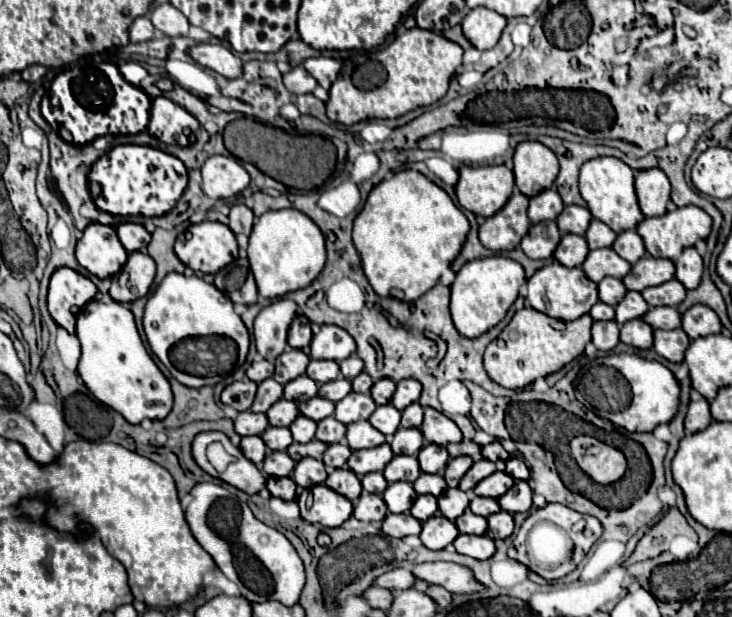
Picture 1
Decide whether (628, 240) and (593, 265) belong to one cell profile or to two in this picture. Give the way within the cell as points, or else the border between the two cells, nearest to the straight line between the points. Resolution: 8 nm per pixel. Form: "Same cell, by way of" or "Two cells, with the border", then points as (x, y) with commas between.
Two cells, with the border (611, 247), (613, 248), (613, 251), (617, 253), (617, 255), (620, 255), (621, 257), (623, 257), (623, 259), (626, 259), (629, 263), (632, 264)

